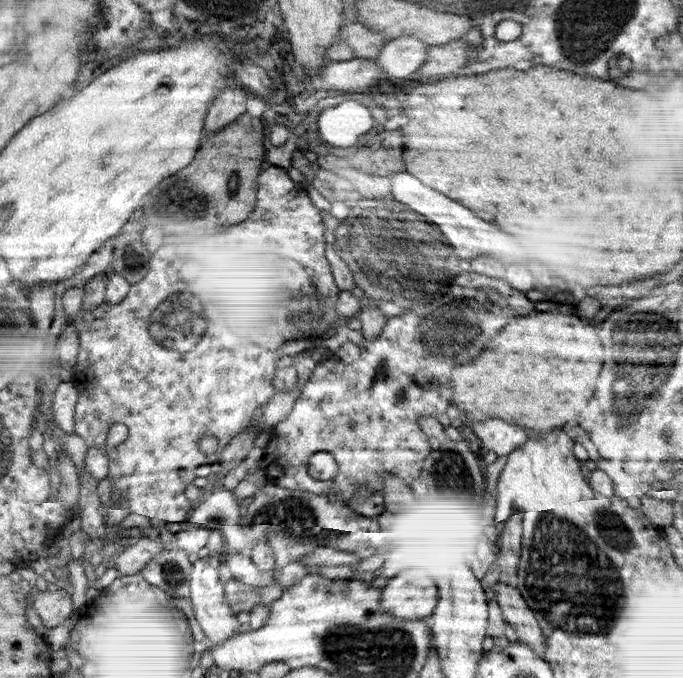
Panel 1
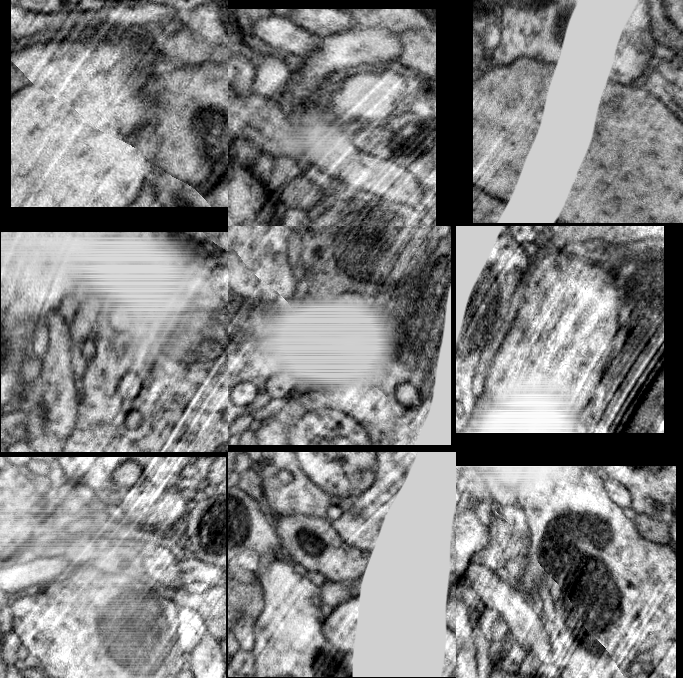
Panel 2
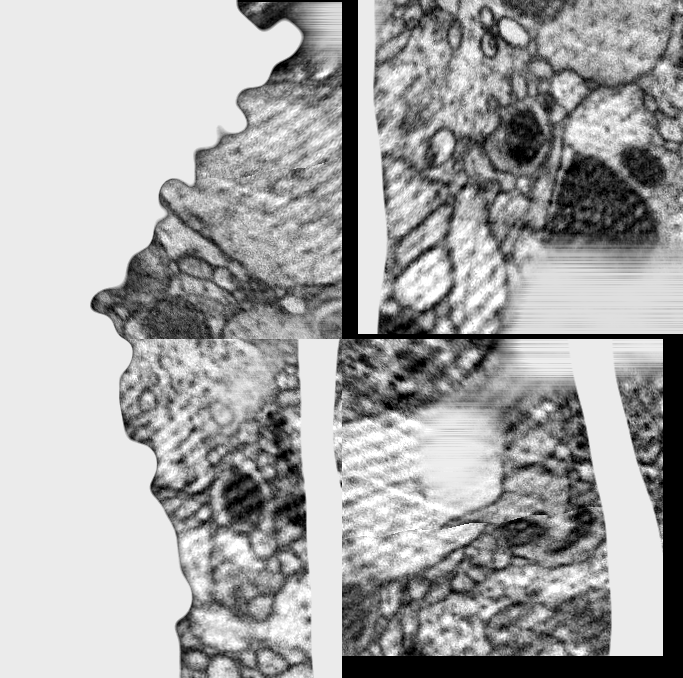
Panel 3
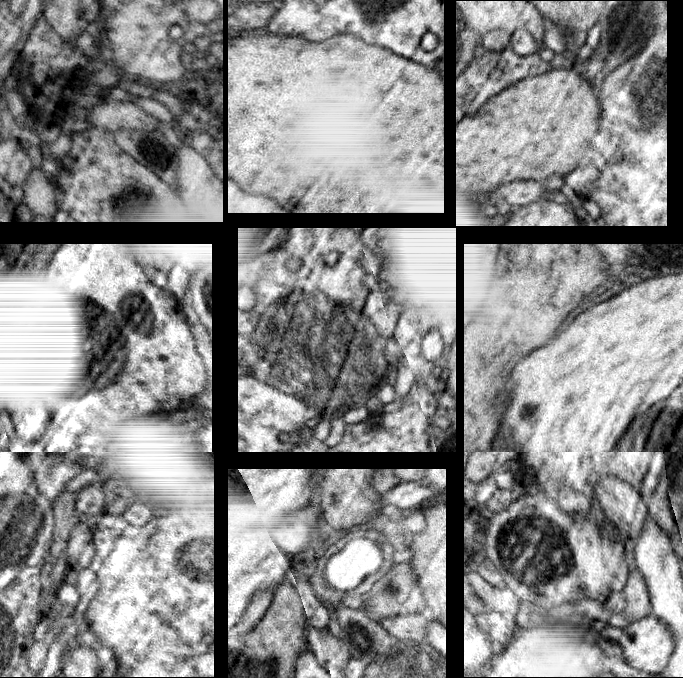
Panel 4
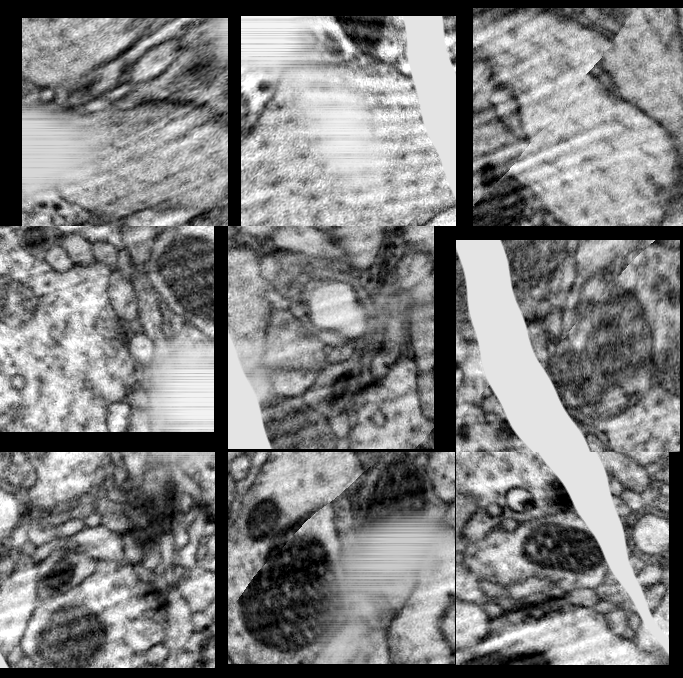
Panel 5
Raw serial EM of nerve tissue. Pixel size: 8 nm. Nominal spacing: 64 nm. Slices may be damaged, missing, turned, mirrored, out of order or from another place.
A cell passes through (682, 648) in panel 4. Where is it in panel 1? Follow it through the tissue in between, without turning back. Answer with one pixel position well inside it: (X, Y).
(461, 623)

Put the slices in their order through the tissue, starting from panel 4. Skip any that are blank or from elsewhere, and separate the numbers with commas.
4, 5, 1, 3, 2

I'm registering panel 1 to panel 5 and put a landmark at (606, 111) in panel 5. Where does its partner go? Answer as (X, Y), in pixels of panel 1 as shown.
(88, 109)

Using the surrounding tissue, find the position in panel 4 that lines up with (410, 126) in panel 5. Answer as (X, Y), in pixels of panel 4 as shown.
(295, 91)

